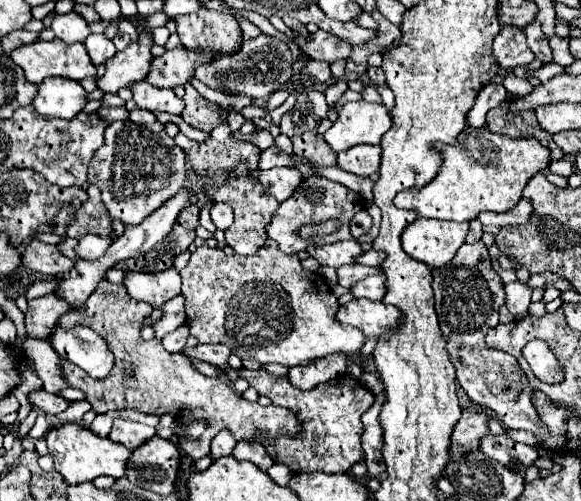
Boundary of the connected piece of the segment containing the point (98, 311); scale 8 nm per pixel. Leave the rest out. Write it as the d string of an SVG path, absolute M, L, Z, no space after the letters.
M103 279L97 285L97 291L89 295L81 311L69 311L71 325L81 323L97 331L109 343L109 349L115 355L115 367L105 381L97 381L97 391L93 391L93 385L79 385L79 373L63 369L67 383L71 387L85 391L87 401L97 413L131 407L131 409L137 409L141 413L151 413L151 415L171 413L173 417L183 419L183 421L207 419L211 427L199 439L183 439L183 437L179 439L179 447L191 459L209 455L211 439L223 427L231 429L237 441L243 441L243 439L253 441L255 437L275 439L277 435L295 435L299 431L297 417L285 407L277 407L277 409L275 405L261 407L259 403L247 401L229 383L197 373L197 369L191 365L191 361L183 353L165 351L161 341L143 341L139 331L147 315L151 315L149 303L129 299L125 285L115 285L115 283L109 283L107 279Z

